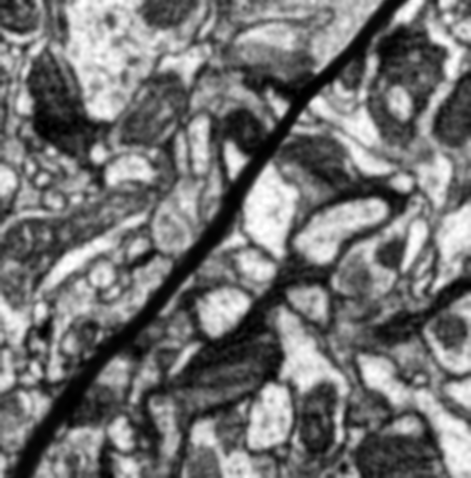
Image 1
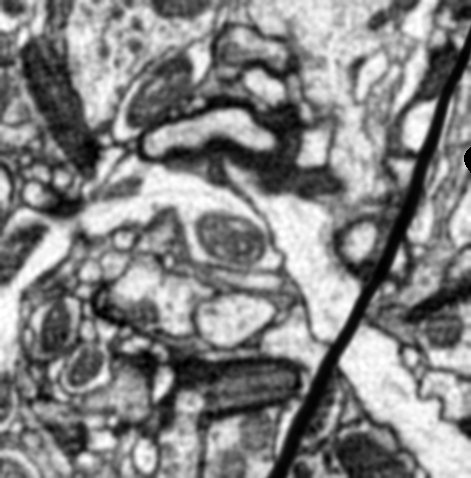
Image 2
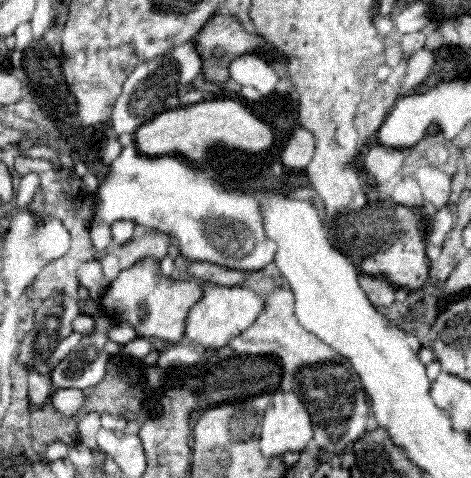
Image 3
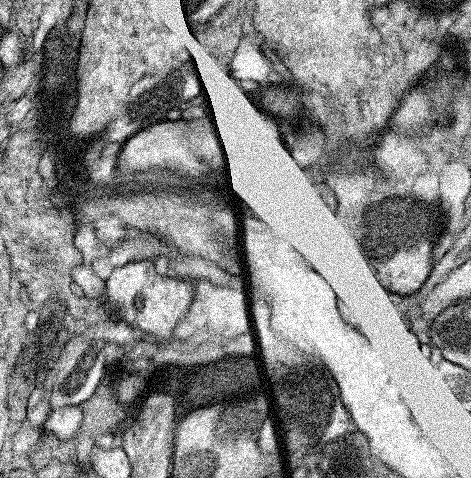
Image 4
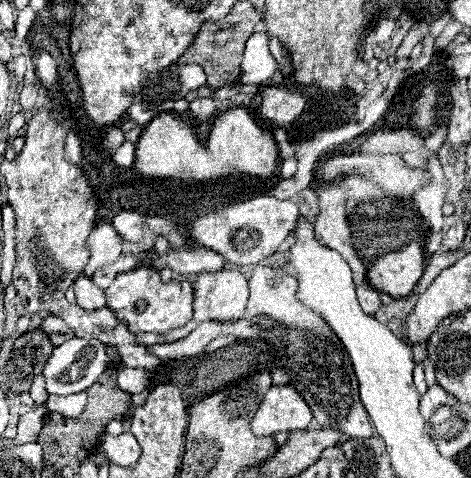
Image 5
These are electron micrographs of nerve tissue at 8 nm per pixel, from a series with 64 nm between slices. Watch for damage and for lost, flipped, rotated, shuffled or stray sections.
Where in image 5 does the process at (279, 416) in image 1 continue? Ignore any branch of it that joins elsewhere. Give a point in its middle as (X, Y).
(284, 410)

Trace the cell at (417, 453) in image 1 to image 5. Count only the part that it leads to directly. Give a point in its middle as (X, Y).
(370, 461)

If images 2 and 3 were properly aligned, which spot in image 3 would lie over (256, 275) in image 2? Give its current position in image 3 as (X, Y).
(247, 270)

